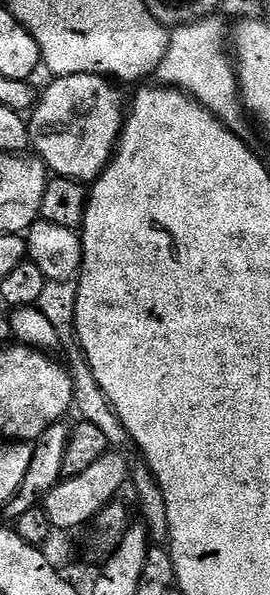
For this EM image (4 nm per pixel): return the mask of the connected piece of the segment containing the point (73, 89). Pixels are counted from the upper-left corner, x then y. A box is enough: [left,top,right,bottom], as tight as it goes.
[29,73,125,184]

